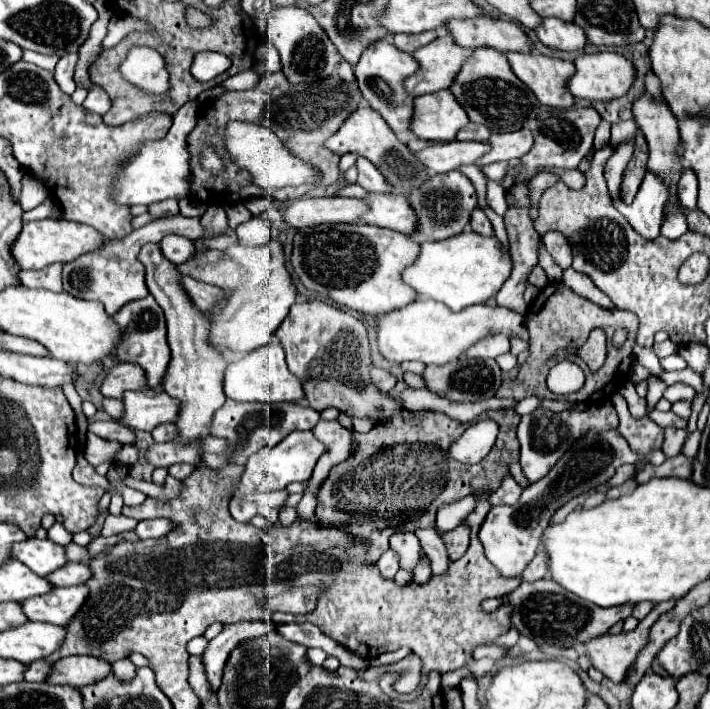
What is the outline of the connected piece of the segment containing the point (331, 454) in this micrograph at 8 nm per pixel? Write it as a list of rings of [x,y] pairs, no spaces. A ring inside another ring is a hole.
[[[320,420],[312,432],[328,448],[324,456],[324,478],[326,478],[332,464],[338,464],[350,456],[352,450],[350,430],[344,428],[338,420],[330,420],[330,422]]]

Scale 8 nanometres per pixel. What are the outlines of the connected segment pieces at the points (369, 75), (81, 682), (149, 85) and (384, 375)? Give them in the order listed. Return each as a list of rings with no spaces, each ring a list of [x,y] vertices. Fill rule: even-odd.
[[[376,40],[374,44],[368,46],[368,50],[362,52],[358,64],[354,66],[354,74],[356,74],[356,82],[358,88],[362,90],[364,98],[370,102],[370,106],[374,110],[378,110],[382,114],[382,118],[388,122],[388,126],[392,130],[408,130],[408,122],[412,116],[412,98],[408,98],[408,94],[402,88],[402,80],[404,76],[414,74],[416,70],[416,60],[406,54],[396,50],[396,46],[384,42],[384,40]]]
[[[70,656],[56,664],[52,664],[46,682],[48,684],[70,684],[70,686],[88,686],[112,670],[110,662],[102,662],[98,658],[84,658],[84,656]]]
[[[132,48],[120,70],[126,80],[146,92],[162,94],[168,90],[168,72],[164,60],[152,48]]]
[[[372,368],[372,382],[376,384],[376,388],[384,394],[388,394],[394,386],[396,386],[396,376],[392,376],[390,372],[386,370],[380,370],[380,368]]]

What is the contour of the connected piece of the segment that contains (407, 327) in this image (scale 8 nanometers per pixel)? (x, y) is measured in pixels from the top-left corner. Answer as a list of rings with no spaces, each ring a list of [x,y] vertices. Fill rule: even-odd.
[[[416,300],[404,308],[392,310],[388,314],[376,316],[376,344],[378,352],[392,362],[418,360],[424,364],[446,364],[456,360],[490,332],[504,332],[508,336],[516,334],[528,340],[528,330],[522,314],[512,314],[500,306],[468,306],[460,312],[448,310],[436,300]]]

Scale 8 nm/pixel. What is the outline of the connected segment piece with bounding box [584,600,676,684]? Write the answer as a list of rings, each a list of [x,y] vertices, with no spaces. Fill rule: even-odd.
[[[676,600],[660,602],[638,624],[636,630],[620,632],[620,634],[602,634],[602,636],[596,636],[596,638],[590,638],[588,642],[584,642],[590,664],[594,668],[598,668],[612,682],[622,684],[622,680],[628,672],[628,666],[634,662],[638,650],[646,644],[650,626],[660,618],[660,614],[670,612],[674,606],[676,606]]]

